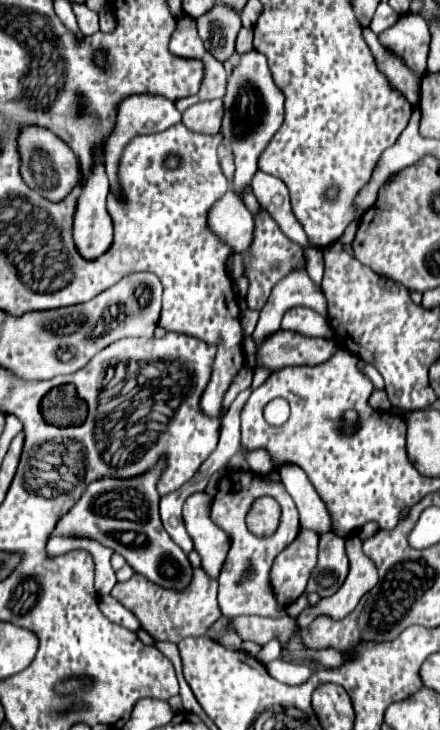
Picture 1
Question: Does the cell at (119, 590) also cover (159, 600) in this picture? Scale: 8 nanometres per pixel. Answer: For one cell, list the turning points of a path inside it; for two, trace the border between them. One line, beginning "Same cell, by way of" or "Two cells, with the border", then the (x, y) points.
Same cell, by way of (139, 592)

